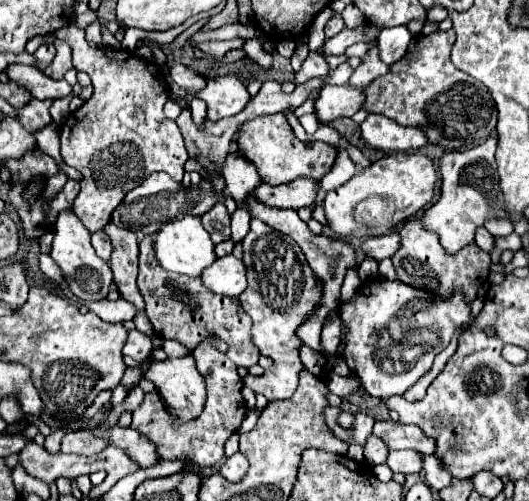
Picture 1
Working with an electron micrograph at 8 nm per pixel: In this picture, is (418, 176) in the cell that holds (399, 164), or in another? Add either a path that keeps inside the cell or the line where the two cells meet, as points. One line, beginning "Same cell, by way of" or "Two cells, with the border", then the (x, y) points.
Same cell, by way of (409, 167)

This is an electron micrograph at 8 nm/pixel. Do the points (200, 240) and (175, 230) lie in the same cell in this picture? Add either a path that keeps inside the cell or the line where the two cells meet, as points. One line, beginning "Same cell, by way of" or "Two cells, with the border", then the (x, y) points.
Same cell, by way of (188, 229)

